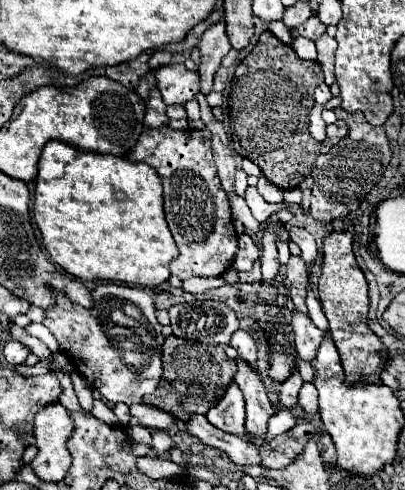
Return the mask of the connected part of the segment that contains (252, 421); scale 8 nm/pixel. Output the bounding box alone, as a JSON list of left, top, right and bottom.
[233,359,275,439]

